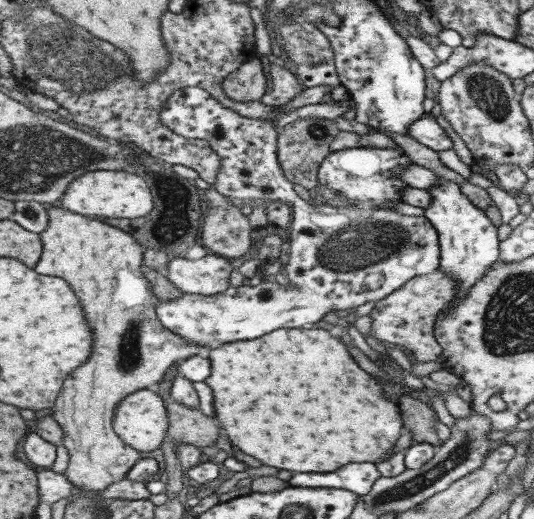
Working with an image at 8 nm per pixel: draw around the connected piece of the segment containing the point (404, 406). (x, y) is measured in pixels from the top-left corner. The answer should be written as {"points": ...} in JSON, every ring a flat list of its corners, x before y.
{"points":[[409,394,397,397,397,406,399,406,401,421,403,421,403,432,411,435,414,444,427,442,435,447,441,446,441,442,437,442,433,429,435,421,438,420,433,409,409,397]]}

